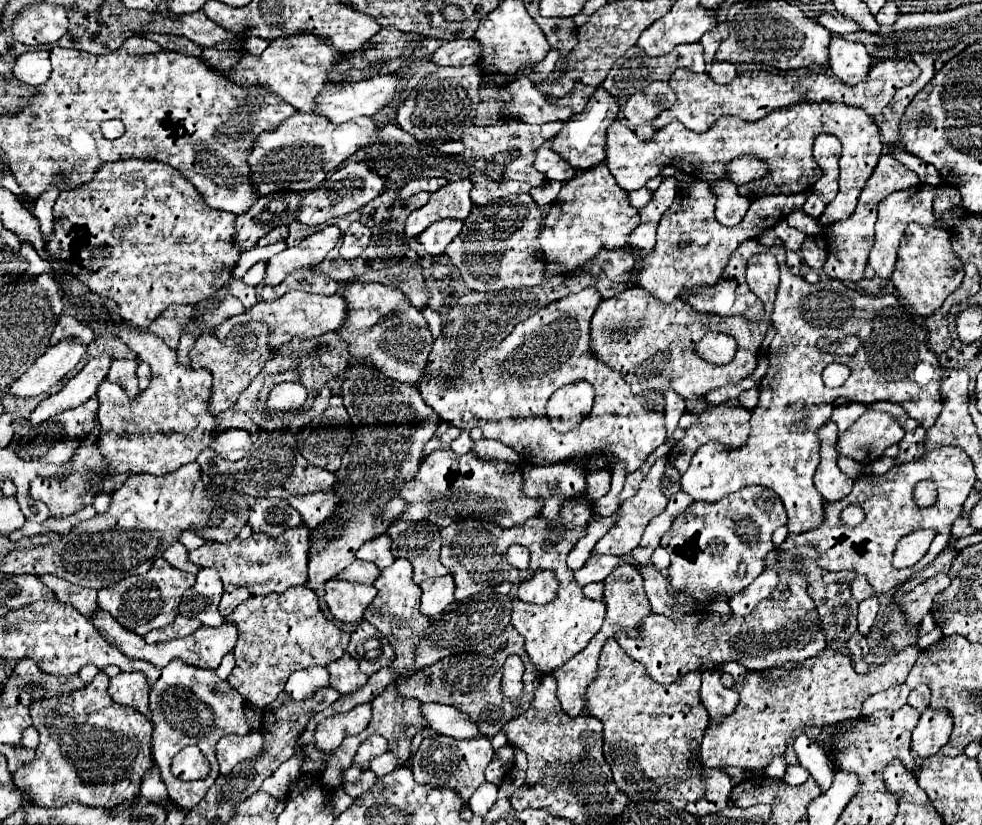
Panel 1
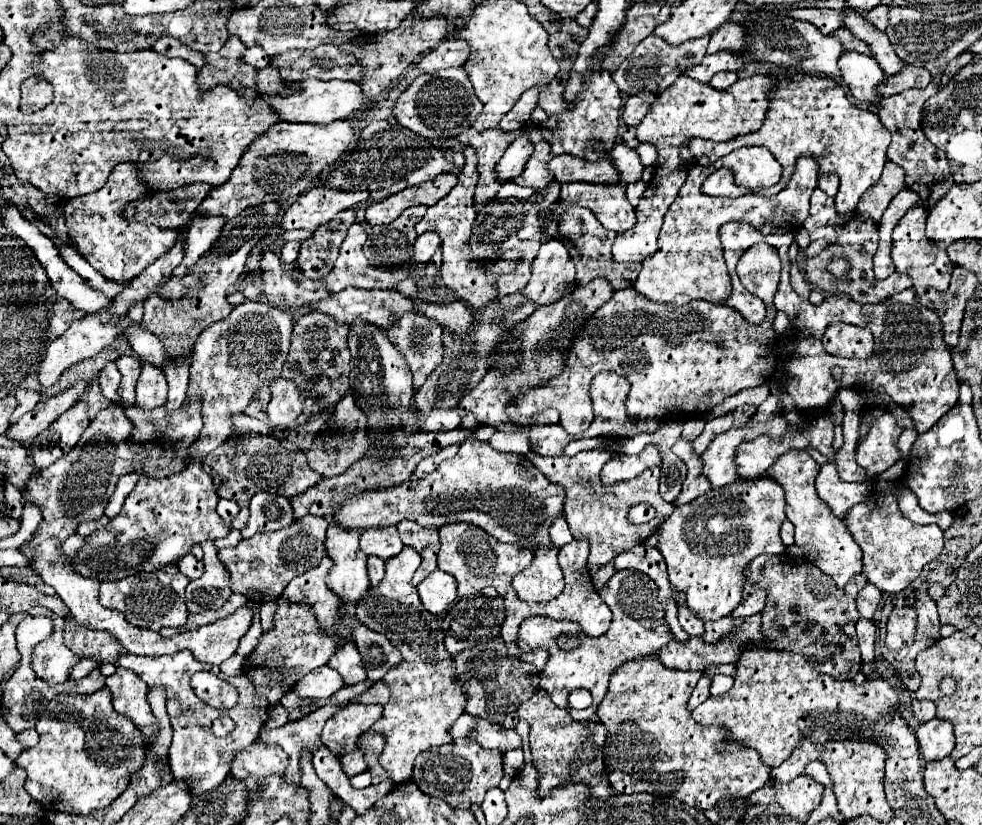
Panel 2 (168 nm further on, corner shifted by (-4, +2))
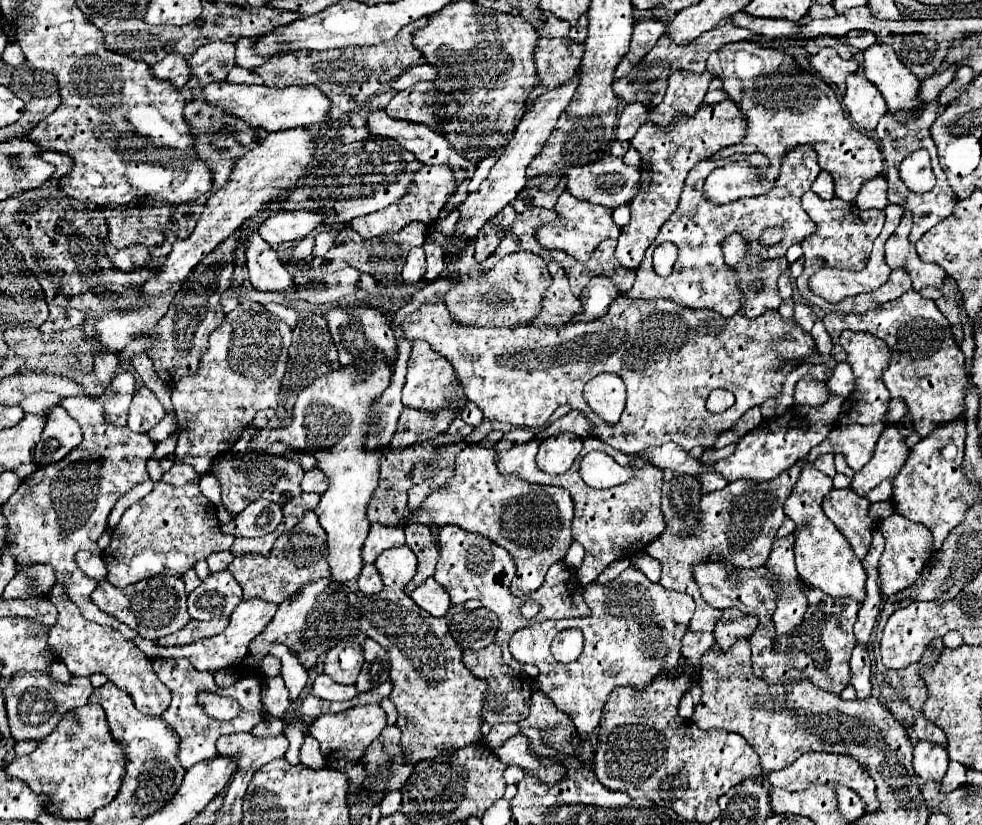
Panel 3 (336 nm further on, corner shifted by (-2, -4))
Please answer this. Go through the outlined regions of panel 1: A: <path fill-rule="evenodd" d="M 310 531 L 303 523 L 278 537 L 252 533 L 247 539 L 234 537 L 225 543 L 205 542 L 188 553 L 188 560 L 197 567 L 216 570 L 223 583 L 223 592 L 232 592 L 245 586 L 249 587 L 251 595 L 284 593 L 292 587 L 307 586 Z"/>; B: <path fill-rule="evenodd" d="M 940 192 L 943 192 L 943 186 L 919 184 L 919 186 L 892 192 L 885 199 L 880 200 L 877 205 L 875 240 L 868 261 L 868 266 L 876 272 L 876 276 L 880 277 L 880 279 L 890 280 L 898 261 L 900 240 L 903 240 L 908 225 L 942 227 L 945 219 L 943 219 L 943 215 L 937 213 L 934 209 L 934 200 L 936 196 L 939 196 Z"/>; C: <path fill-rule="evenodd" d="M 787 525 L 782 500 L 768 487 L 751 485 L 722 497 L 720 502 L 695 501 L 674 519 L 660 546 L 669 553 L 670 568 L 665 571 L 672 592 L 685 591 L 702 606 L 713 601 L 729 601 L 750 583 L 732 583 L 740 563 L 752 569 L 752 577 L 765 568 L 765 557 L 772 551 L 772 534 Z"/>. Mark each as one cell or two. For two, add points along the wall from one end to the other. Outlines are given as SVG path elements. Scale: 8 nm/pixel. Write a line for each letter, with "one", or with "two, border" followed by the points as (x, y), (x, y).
A: one
B: one
C: one

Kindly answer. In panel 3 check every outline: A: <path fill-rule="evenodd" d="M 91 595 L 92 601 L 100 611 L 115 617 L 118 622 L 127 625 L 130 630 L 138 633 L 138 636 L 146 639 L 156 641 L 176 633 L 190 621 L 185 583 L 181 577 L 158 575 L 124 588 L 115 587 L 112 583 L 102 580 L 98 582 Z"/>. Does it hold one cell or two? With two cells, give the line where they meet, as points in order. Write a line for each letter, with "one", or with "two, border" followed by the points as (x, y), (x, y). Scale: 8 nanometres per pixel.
A: one

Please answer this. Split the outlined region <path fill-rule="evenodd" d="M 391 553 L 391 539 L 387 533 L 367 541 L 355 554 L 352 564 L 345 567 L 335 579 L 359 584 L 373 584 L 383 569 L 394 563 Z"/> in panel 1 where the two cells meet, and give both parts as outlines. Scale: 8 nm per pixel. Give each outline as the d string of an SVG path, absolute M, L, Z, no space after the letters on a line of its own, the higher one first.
M383 533L379 537L375 537L370 541L367 541L358 551L356 551L355 558L370 561L381 572L383 569L392 565L395 561L395 557L391 553L391 539L387 533Z
M355 558L352 564L345 567L340 574L335 575L335 579L349 581L351 583L373 584L380 573L381 572L376 568L376 565L373 565L370 561Z

